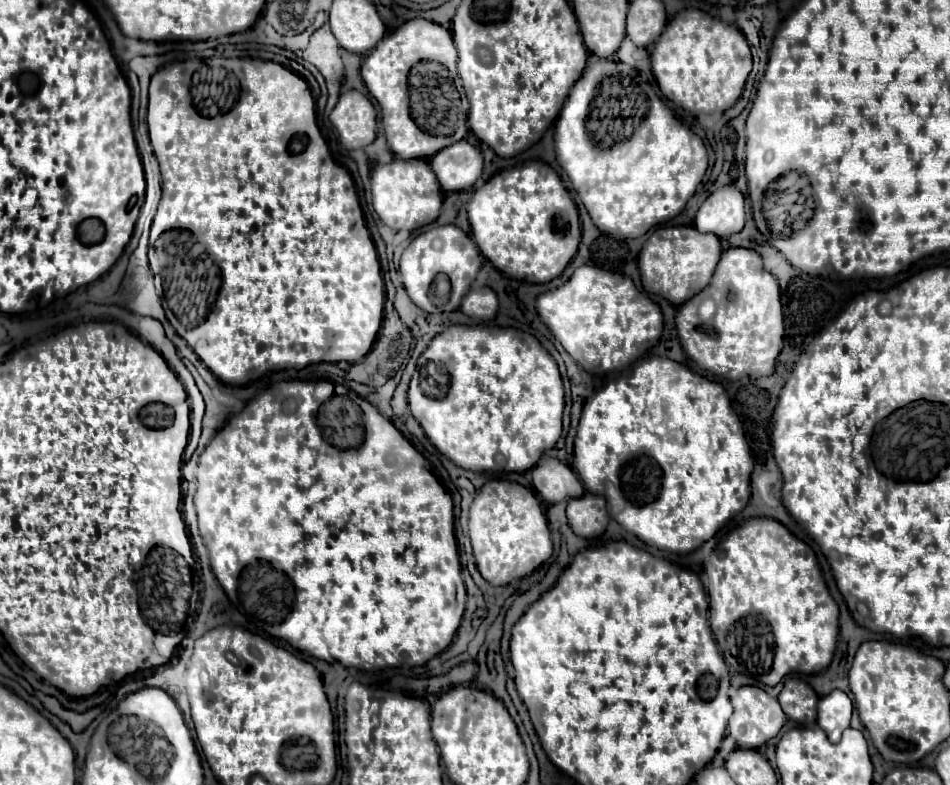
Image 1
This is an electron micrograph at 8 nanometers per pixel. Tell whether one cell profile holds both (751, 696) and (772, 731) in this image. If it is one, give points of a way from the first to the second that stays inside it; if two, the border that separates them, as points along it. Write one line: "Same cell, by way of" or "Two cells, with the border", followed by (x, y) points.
Same cell, by way of (754, 711)

